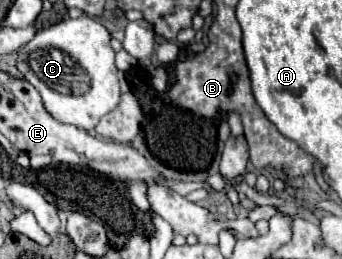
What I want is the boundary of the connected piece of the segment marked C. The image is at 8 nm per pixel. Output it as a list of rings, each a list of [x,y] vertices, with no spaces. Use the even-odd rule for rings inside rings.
[[[90,16],[76,20],[66,18],[40,30],[26,46],[20,48],[18,70],[42,94],[44,108],[64,124],[94,130],[102,116],[112,112],[120,102],[120,86],[114,66],[114,50],[108,30]]]

